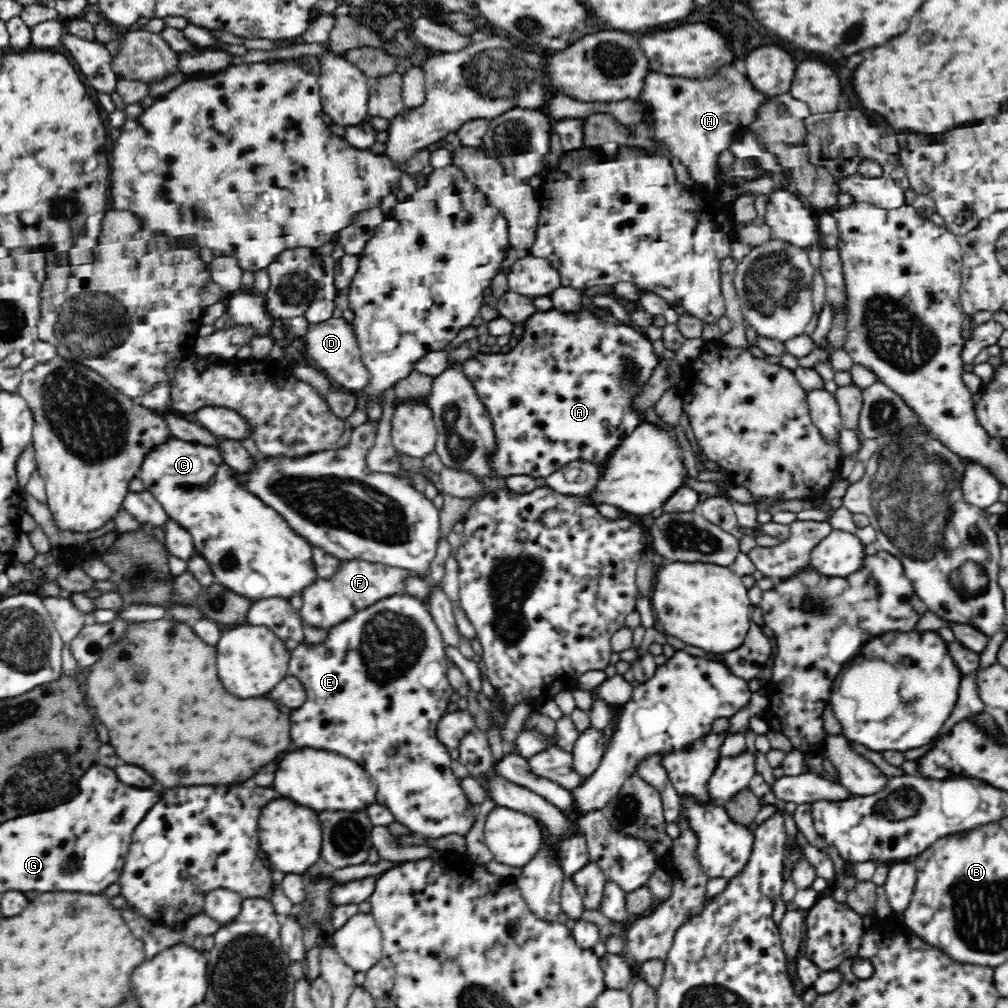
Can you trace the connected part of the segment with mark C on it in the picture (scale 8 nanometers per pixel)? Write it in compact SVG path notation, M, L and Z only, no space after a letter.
M170 436L166 442L154 446L154 450L150 448L150 450L144 454L138 476L143 482L145 490L154 495L154 498L156 498L156 500L164 507L166 514L178 522L178 524L181 524L183 528L191 534L193 543L195 544L195 550L208 561L208 564L212 569L214 581L221 584L221 586L224 586L227 590L230 590L252 602L266 598L282 598L283 600L290 601L293 597L299 596L299 593L302 598L304 590L310 588L312 583L318 582L317 568L314 564L312 549L310 544L308 544L308 541L306 541L304 537L294 533L294 531L290 529L290 525L282 519L282 515L278 514L278 511L274 511L274 509L268 507L266 503L256 499L254 495L244 491L244 489L238 485L236 471L231 466L224 463L222 455L218 453L216 448L200 444L199 442L188 442Z

